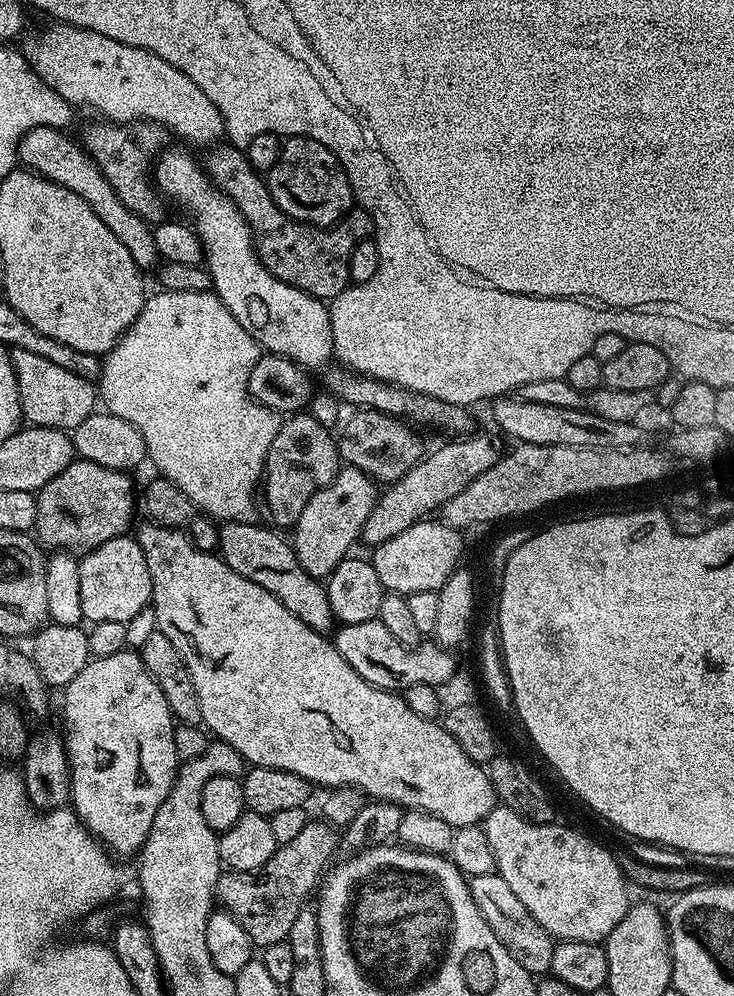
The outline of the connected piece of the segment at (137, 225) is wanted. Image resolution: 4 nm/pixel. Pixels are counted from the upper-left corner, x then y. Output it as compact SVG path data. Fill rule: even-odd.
M31 128L20 140L20 151L18 160L21 165L29 172L35 172L37 176L45 176L50 182L62 185L66 190L78 194L102 222L130 250L130 258L141 270L148 268L155 269L158 264L156 247L154 246L154 234L149 221L142 219L138 214L134 214L118 198L118 194L112 192L110 182L102 174L102 170L92 157L88 155L83 143L79 139L71 140L67 131L58 128Z

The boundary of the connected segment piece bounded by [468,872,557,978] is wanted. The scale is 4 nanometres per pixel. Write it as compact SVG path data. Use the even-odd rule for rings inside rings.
M496 872L473 876L468 880L468 889L476 900L478 910L482 910L482 918L486 918L490 930L494 930L502 946L506 946L506 950L510 950L510 954L514 954L514 958L522 962L525 970L536 978L551 973L550 961L554 959L554 946L557 941L533 918L530 910L522 906L522 901L514 895L510 886L506 886L504 879Z

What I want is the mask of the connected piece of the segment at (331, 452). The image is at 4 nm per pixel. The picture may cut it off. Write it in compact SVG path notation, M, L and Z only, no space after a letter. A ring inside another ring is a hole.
M292 414L281 423L264 463L262 481L262 504L268 507L268 516L273 520L269 521L273 525L291 529L302 510L306 510L306 502L310 502L310 498L314 498L314 494L325 488L340 471L338 440L332 435L311 414Z

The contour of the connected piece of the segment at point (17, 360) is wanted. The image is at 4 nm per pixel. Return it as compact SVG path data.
M12 348L10 355L18 382L20 415L29 425L73 430L97 411L98 388L93 381L78 378L78 374L70 374L70 370L57 366L39 354L32 354L30 350Z

